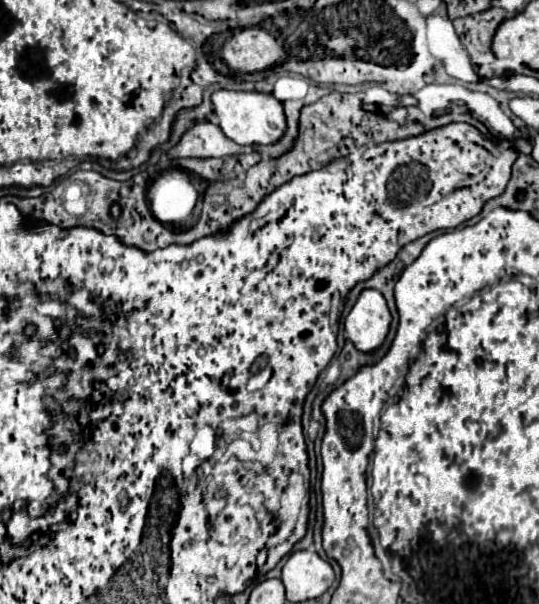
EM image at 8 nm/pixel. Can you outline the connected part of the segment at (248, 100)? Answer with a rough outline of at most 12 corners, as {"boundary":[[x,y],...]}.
{"boundary":[[212,94],[222,132],[242,146],[276,144],[286,114],[272,94]]}

